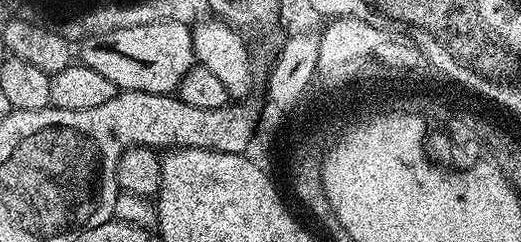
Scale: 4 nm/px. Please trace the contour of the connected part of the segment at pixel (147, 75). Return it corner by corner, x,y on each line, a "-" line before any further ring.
152,20
146,25
129,27
125,30
115,31
106,37
100,37
99,47
87,44
83,47
82,65
88,66
94,72
101,72
107,80
113,81
116,89
120,91
151,92
153,95
174,93
186,74
196,65
194,36
192,27
188,23
177,23
168,20

